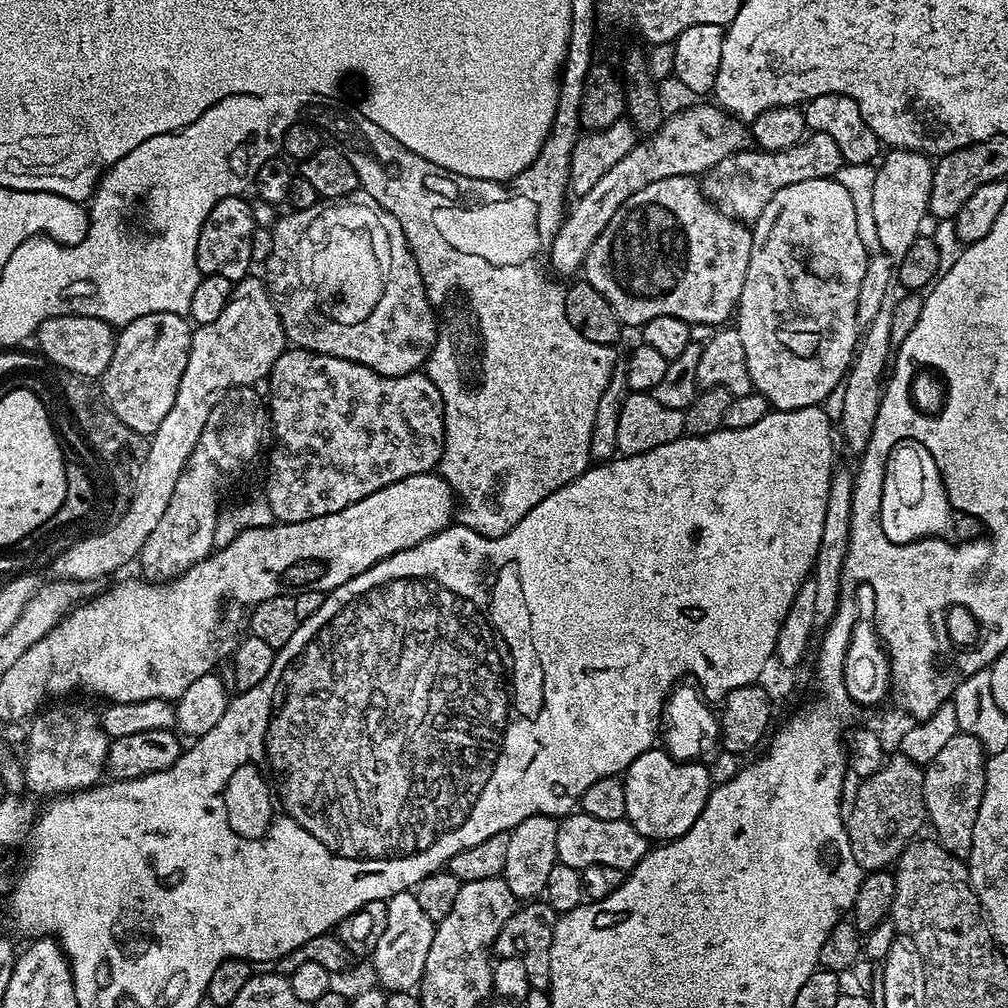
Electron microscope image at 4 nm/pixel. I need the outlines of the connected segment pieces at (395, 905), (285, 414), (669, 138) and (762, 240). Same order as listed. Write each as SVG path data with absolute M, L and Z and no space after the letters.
M415 891L399 892L388 899L386 926L382 930L382 938L378 938L378 946L370 954L372 968L381 980L379 983L388 992L406 992L419 985L426 966L426 954L430 954L430 942L434 942L435 933L436 924L426 918L422 906L418 906Z
M288 346L278 358L278 362L274 362L272 372L266 381L266 387L272 391L270 428L274 436L276 432L276 445L273 446L272 457L268 460L268 481L264 484L262 496L270 506L273 521L281 524L306 522L310 518L322 518L326 514L346 510L346 506L354 506L354 502L362 502L362 498L390 486L394 482L417 476L423 472L432 472L439 465L440 455L444 453L442 396L438 394L438 388L430 382L430 378L423 371L408 372L404 376L383 376L358 362L350 362L337 356L327 356L321 352L311 352L305 348Z
M715 102L696 104L693 108L684 108L681 112L674 113L673 116L671 113L660 129L637 142L628 151L626 158L621 158L611 170L606 170L606 174L602 174L602 178L594 182L593 188L571 201L552 240L552 247L546 252L553 270L560 276L568 276L571 272L579 273L584 267L584 259L590 246L594 246L598 234L606 230L606 222L610 222L618 206L622 206L622 202L626 202L630 194L638 194L642 186L675 176L703 177L708 169L722 162L722 158L745 151L749 144L749 129Z
M810 178L810 182L794 182L794 186L778 190L754 222L750 262L734 327L746 350L753 389L764 395L773 409L814 408L841 387L856 355L858 290L869 259L870 253L858 235L853 199L835 178Z

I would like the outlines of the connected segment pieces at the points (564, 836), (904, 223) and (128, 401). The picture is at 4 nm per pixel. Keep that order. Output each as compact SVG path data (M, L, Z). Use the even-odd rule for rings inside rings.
M576 810L557 823L558 842L556 843L557 861L576 869L586 866L614 866L625 870L632 869L650 851L648 837L638 834L627 818L607 820L590 818L590 814Z
M897 148L887 154L888 157L885 155L879 161L874 178L874 219L878 229L878 239L881 242L880 252L890 257L892 261L898 262L902 258L902 254L906 254L906 250L910 250L910 246L914 246L916 237L921 235L923 228L920 227L924 224L924 216L929 215L928 203L930 202L930 186L932 185L934 164L923 152L911 152L905 148Z
M142 314L134 322L123 325L116 333L114 358L106 366L102 377L102 395L108 407L130 430L151 437L162 426L174 397L178 382L186 371L186 358L190 358L193 325L178 314Z

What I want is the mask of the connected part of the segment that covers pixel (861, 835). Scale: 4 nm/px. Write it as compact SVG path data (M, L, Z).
M899 754L889 755L884 761L884 765L869 777L861 779L856 785L856 797L852 800L852 809L847 809L846 823L848 826L848 837L850 838L850 854L854 854L854 862L858 862L858 866L865 873L878 872L881 870L888 870L895 865L896 859L908 849L909 844L921 835L920 827L925 827L926 813L924 811L924 768L921 765L915 764L910 758Z

